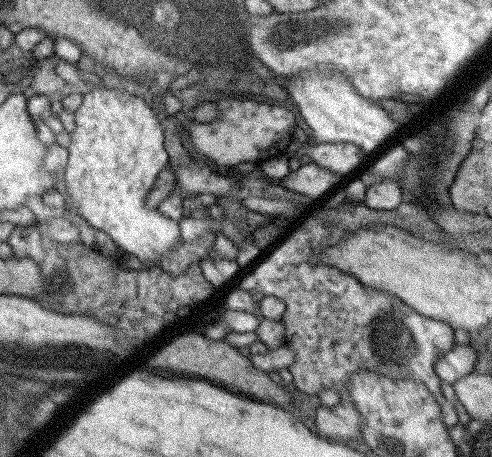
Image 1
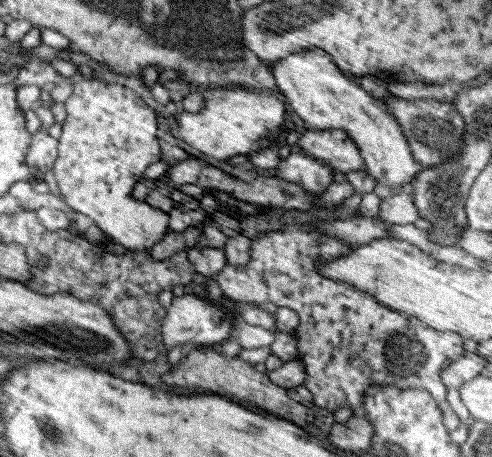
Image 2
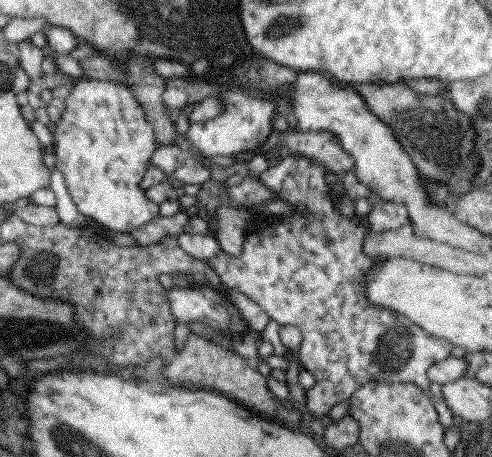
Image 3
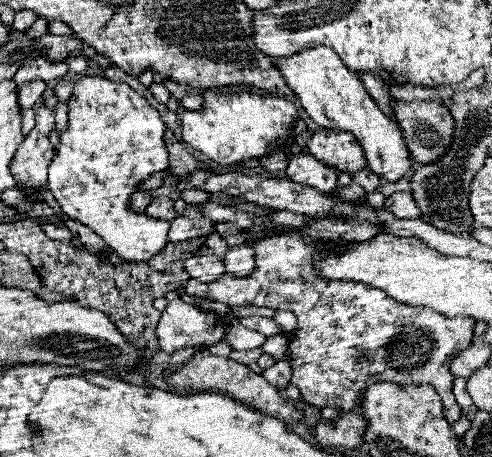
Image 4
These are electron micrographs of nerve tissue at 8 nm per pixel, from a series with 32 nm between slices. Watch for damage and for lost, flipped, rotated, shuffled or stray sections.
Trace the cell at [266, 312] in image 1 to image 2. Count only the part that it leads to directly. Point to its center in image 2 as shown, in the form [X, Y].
[286, 319]

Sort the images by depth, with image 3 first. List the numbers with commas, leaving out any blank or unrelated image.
3, 1, 2, 4

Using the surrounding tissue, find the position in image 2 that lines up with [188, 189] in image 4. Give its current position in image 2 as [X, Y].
[181, 183]

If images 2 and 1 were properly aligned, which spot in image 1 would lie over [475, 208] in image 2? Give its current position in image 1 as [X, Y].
[460, 193]

